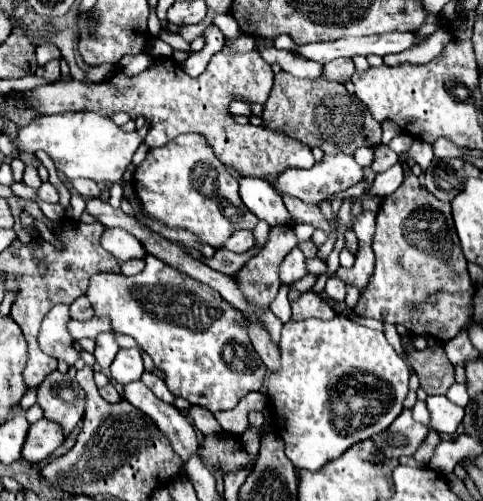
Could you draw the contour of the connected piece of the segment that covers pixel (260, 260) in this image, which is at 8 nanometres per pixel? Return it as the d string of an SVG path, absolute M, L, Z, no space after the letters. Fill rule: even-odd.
M272 226L270 230L270 236L268 236L268 242L266 246L262 248L262 252L258 256L254 256L248 264L244 264L236 274L232 274L232 278L236 280L240 292L244 294L246 302L254 308L262 308L262 310L270 310L270 304L272 300L276 298L278 294L278 288L280 288L280 264L282 260L286 258L286 254L296 246L296 236L294 236L294 230L292 228L286 228L286 226Z

